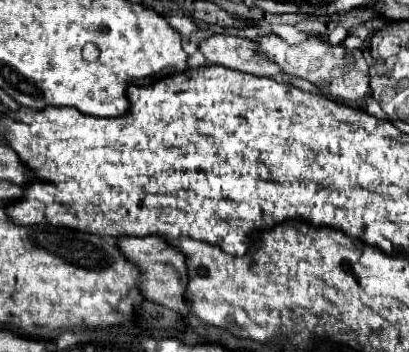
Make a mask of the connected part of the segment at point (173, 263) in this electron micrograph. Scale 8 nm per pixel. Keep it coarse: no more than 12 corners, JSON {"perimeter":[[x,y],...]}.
{"perimeter":[[117,237],[143,297],[181,315],[187,269],[165,239]]}

